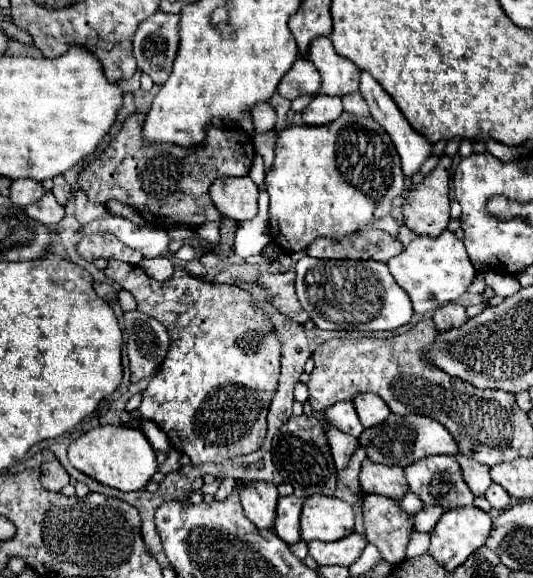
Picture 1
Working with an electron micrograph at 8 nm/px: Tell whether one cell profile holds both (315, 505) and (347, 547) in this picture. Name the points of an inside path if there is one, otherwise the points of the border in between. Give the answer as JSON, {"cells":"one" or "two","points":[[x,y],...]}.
{"cells":"two","points":[[308,543],[314,540],[335,542],[336,540],[341,540],[342,538],[349,536],[352,532],[355,532]]}

